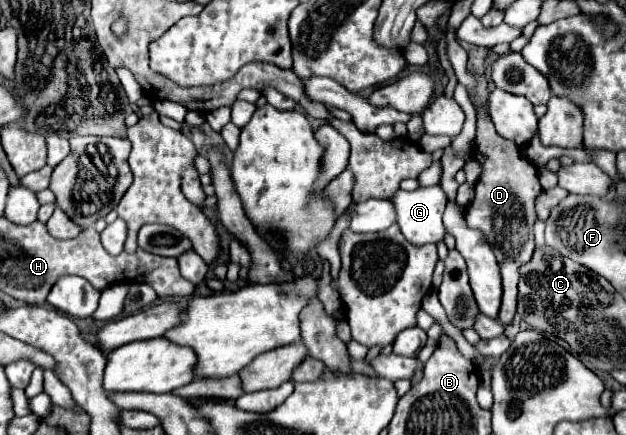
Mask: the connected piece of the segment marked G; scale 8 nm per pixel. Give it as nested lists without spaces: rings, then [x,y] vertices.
[[[440,185],[418,187],[416,191],[398,191],[394,195],[398,211],[398,227],[404,237],[414,245],[440,243],[446,235],[442,225],[442,213],[448,203]]]

